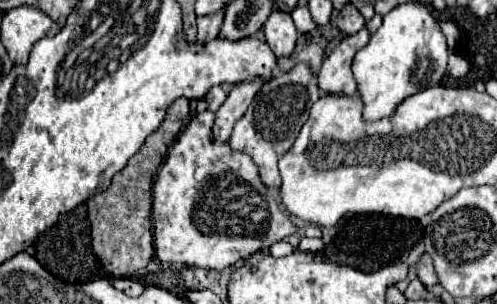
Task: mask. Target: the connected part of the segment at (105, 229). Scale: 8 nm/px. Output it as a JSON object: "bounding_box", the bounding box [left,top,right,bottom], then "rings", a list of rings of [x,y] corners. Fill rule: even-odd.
{"bounding_box":[87,98,191,278],"rings":[[[179,98],[169,110],[167,118],[157,132],[153,132],[141,150],[129,160],[129,164],[113,176],[113,182],[107,190],[95,194],[87,200],[91,236],[93,236],[93,252],[101,260],[107,272],[117,278],[129,278],[143,270],[147,262],[153,258],[153,234],[151,234],[151,186],[157,176],[157,170],[181,132],[183,124],[191,118],[189,100]]]}

